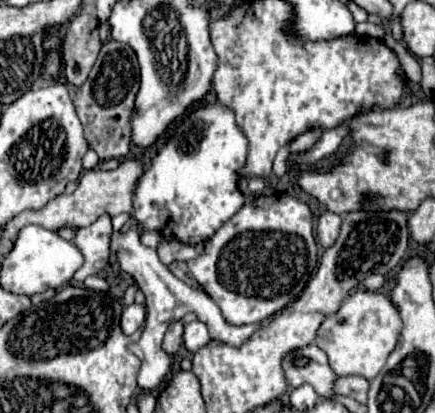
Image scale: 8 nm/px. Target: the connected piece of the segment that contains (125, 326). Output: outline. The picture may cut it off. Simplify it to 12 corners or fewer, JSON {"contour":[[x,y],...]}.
{"contour":[[142,304],[126,306],[122,332],[134,334],[146,320]]}

